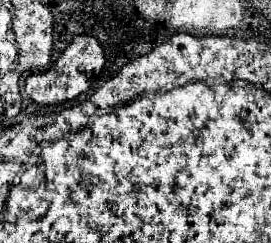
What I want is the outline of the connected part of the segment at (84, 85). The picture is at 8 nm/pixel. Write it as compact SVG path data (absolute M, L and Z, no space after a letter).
M79 34L73 38L73 42L63 50L57 62L53 62L47 70L31 74L25 82L27 96L37 104L63 104L67 100L77 98L81 92L87 92L91 88L91 80L101 74L105 66L105 52L95 36Z

